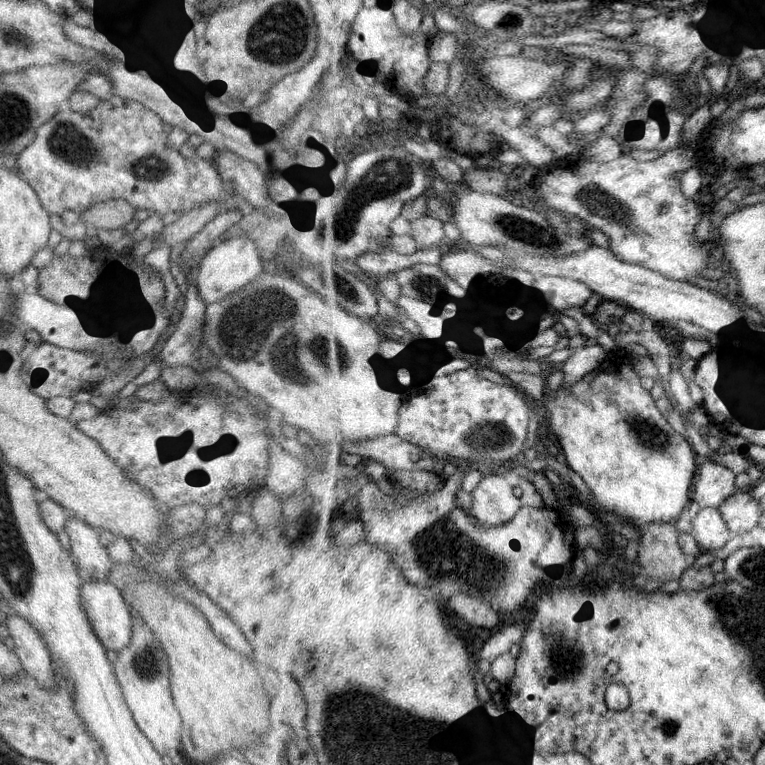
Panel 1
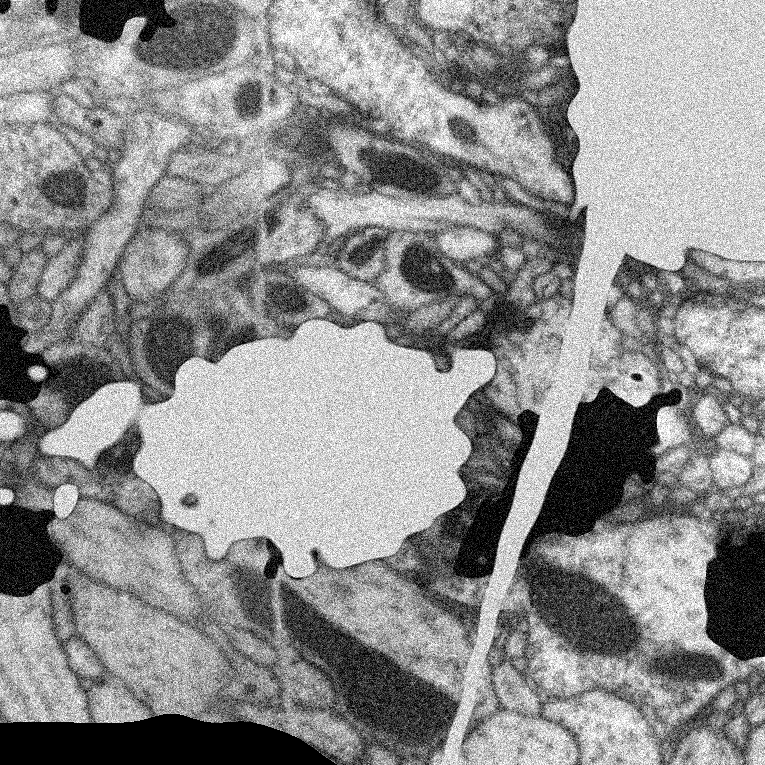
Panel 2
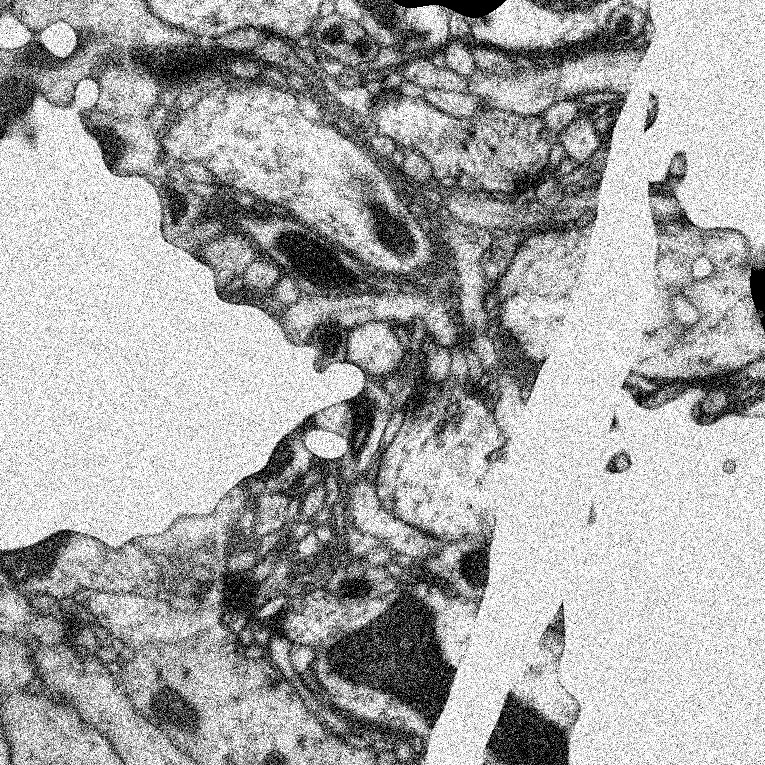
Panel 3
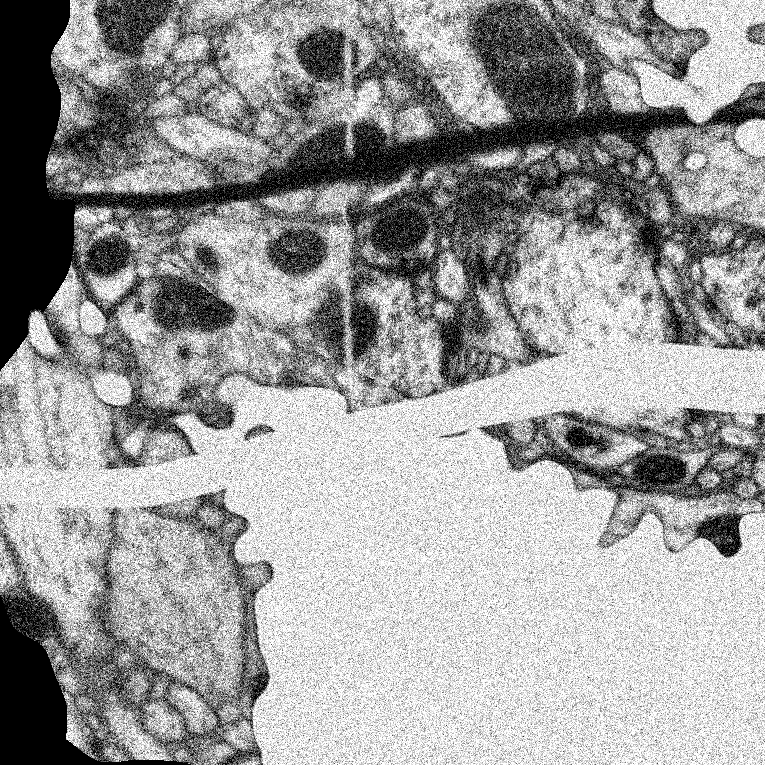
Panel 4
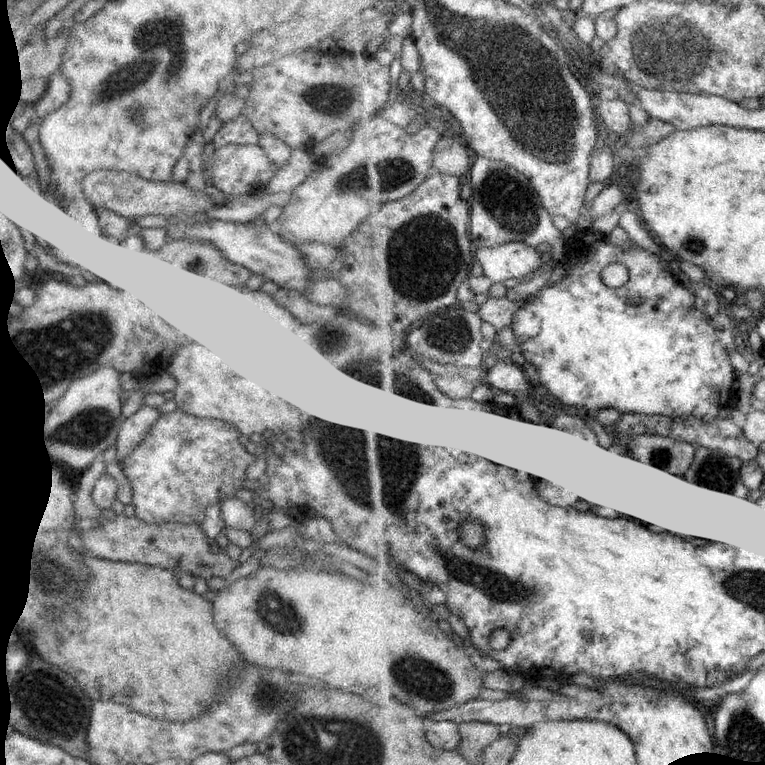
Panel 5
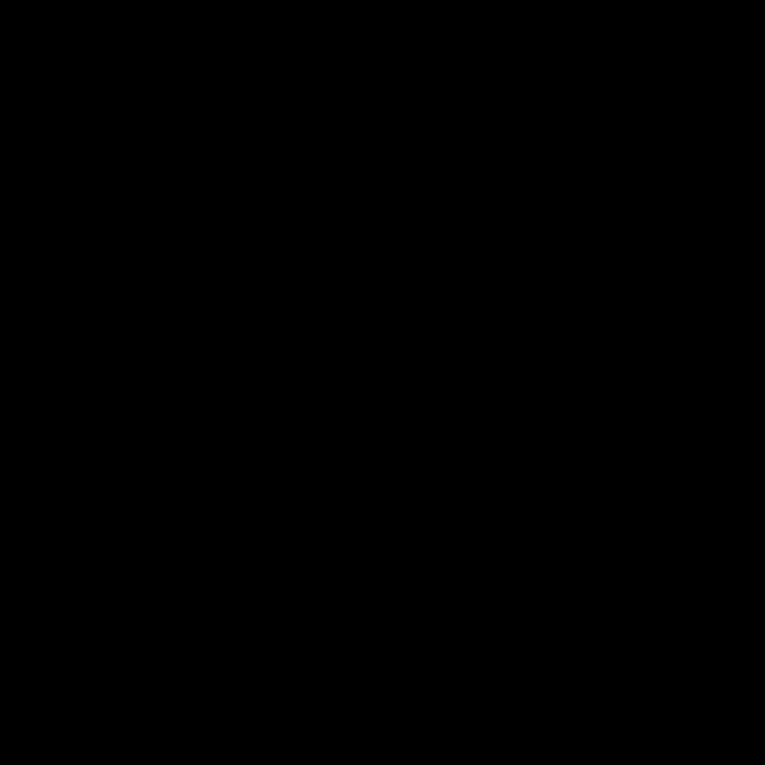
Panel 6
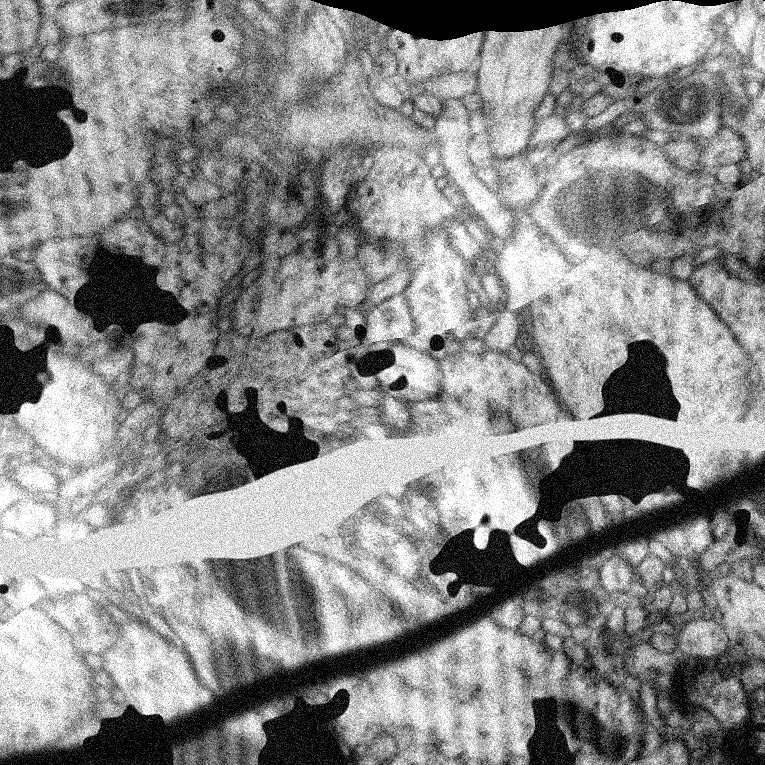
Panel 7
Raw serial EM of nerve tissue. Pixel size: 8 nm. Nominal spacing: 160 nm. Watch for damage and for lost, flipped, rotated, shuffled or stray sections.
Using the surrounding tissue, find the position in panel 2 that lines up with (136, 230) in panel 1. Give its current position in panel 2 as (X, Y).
(49, 244)

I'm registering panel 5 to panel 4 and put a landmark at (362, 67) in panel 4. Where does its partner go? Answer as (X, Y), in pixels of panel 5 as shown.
(380, 113)

